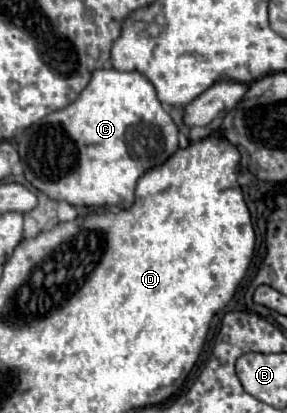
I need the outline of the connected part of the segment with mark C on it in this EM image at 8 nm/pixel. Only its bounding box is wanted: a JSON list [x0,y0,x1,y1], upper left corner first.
[17,68,177,208]

